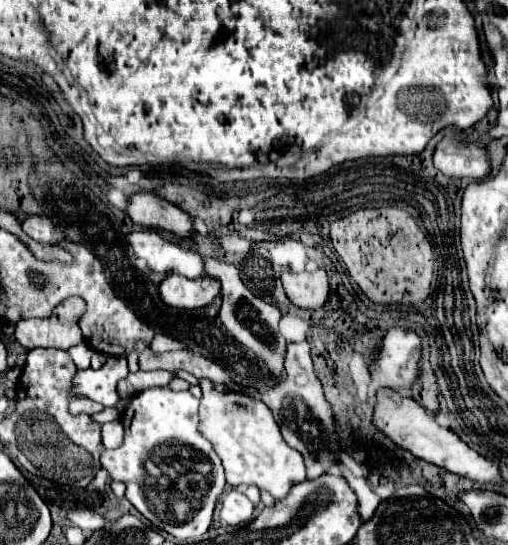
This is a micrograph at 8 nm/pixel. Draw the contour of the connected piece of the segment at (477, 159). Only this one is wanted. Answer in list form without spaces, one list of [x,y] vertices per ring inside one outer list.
[[[444,137],[432,155],[434,167],[446,177],[468,177],[468,179],[484,179],[490,173],[490,163],[486,151],[474,143],[464,145],[460,141]]]

